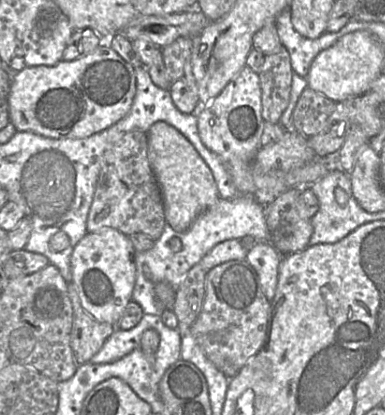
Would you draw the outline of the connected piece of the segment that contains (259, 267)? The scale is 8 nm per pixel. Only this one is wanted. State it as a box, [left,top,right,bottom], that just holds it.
[245,241,283,301]

